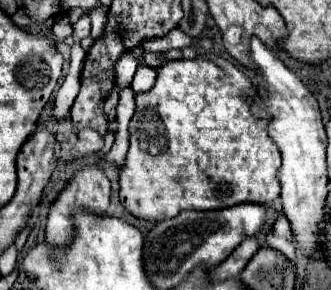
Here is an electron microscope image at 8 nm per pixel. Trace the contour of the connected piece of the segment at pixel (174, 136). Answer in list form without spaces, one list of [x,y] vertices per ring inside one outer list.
[[[196,58],[196,60],[166,62],[158,70],[154,88],[150,92],[136,94],[136,112],[130,120],[130,150],[128,150],[128,158],[126,158],[126,168],[120,172],[120,202],[132,216],[150,220],[150,222],[158,222],[164,218],[178,216],[178,212],[182,212],[182,210],[220,210],[220,208],[230,208],[232,204],[244,204],[244,202],[270,206],[278,198],[280,182],[278,182],[276,174],[280,168],[280,152],[278,152],[278,146],[268,136],[266,120],[252,116],[252,110],[248,108],[248,104],[244,104],[244,96],[240,96],[240,92],[244,92],[244,88],[248,88],[248,76],[244,76],[244,72],[240,68],[236,68],[232,62],[228,62],[224,58],[220,58],[216,62],[206,60],[206,58]]]

